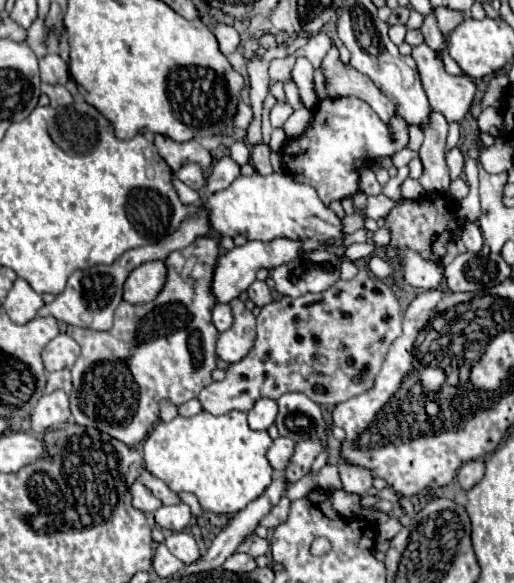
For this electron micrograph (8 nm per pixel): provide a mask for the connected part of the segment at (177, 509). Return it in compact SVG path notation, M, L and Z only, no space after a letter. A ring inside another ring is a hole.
M187 504L179 506L161 506L155 510L155 522L171 532L183 532L189 528L191 522L191 510Z

